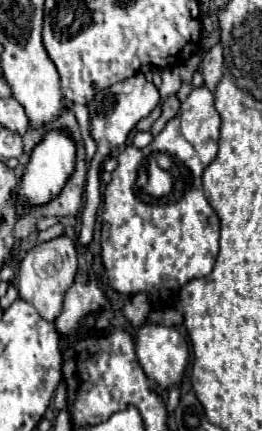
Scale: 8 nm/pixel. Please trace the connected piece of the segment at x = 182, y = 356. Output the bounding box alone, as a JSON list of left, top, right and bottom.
[135,323,189,389]

